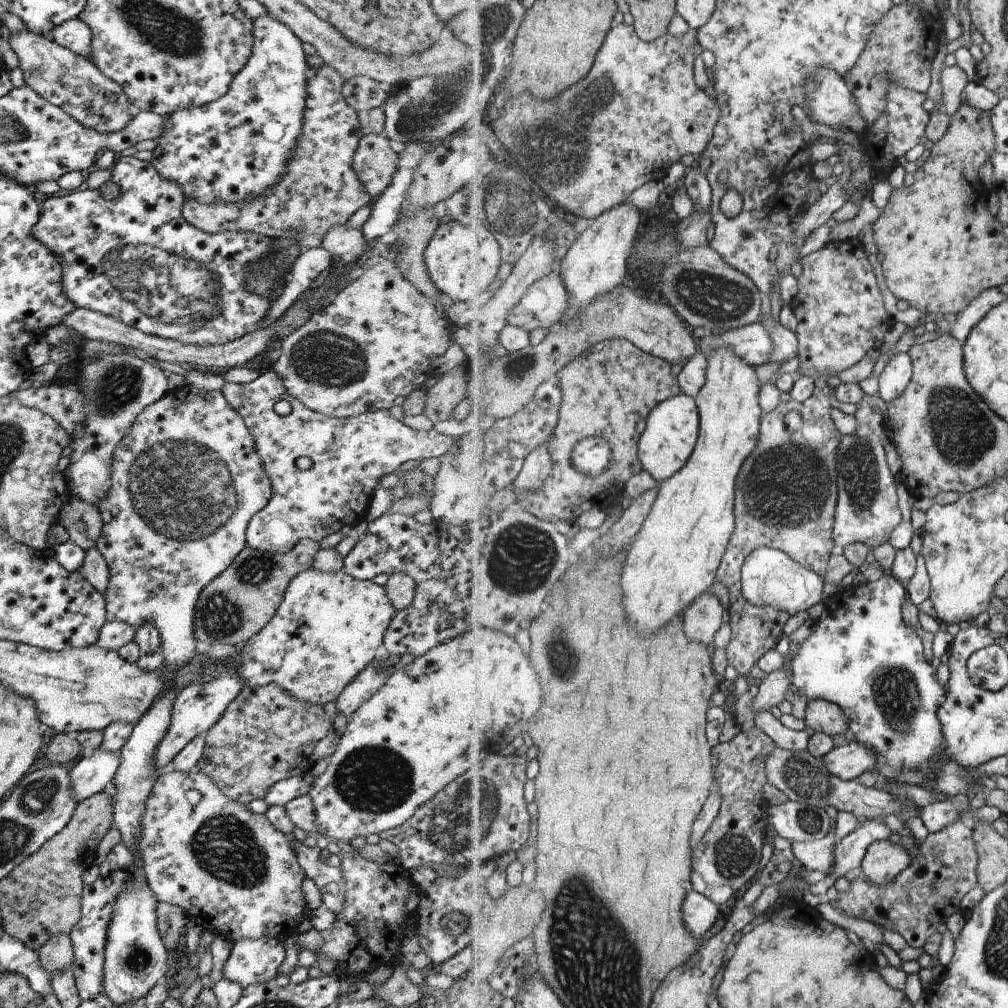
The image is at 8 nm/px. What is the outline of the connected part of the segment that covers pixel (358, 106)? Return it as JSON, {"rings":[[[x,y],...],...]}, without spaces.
{"rings":[[[367,76],[344,81],[341,86],[341,96],[343,96],[343,102],[351,106],[355,112],[382,107],[388,98],[387,92],[375,80]]]}

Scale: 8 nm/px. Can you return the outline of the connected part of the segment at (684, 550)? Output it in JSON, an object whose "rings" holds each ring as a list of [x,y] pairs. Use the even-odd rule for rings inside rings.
{"rings":[[[725,346],[725,348],[715,348],[711,352],[711,356],[706,356],[709,360],[709,366],[707,368],[707,382],[703,386],[701,392],[696,397],[696,402],[700,412],[700,434],[698,437],[698,444],[695,448],[694,455],[687,462],[687,465],[678,474],[675,474],[671,479],[661,482],[659,495],[657,500],[651,508],[651,513],[647,516],[645,523],[639,533],[636,535],[634,542],[626,552],[625,567],[623,568],[623,582],[621,588],[623,588],[623,596],[625,596],[625,604],[627,604],[627,612],[631,616],[631,622],[639,628],[639,630],[659,630],[661,626],[665,626],[671,618],[681,616],[683,618],[684,612],[699,598],[703,596],[709,590],[711,584],[718,580],[718,570],[722,564],[723,558],[726,556],[727,548],[730,547],[731,538],[734,536],[736,530],[736,483],[739,474],[742,472],[743,464],[745,460],[751,456],[751,452],[757,448],[759,444],[759,424],[763,417],[761,404],[759,404],[759,394],[763,390],[762,383],[759,382],[759,376],[755,372],[755,368],[750,366],[741,360],[737,354],[735,354],[732,346]]]}

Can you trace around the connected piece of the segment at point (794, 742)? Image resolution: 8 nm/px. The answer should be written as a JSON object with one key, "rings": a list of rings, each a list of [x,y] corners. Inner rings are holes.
{"rings":[[[761,710],[754,719],[755,725],[761,728],[776,743],[777,747],[799,753],[808,751],[812,736],[807,734],[807,728],[798,732],[791,730],[779,718],[775,718],[775,714],[771,714],[769,710]]]}

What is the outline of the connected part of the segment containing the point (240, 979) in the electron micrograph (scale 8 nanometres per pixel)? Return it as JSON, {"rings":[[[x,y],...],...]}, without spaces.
{"rings":[[[243,938],[243,940],[235,940],[232,944],[227,960],[223,962],[221,974],[222,978],[239,984],[241,988],[272,980],[277,974],[277,967],[285,959],[285,950],[277,939],[247,940]]]}

